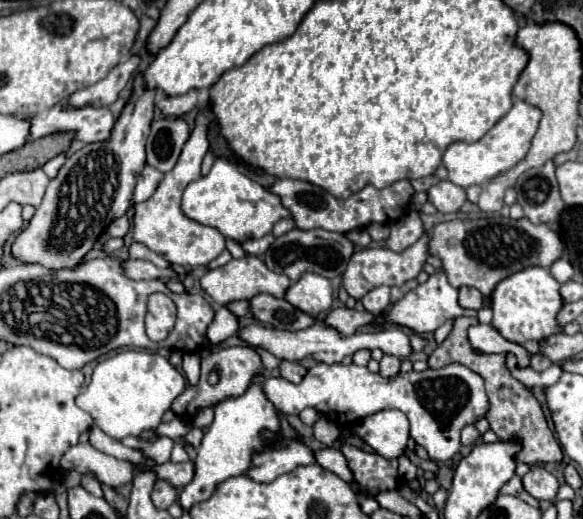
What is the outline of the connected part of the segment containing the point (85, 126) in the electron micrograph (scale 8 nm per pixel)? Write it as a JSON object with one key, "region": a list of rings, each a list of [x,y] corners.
{"region":[[[54,106],[48,112],[32,118],[30,140],[38,140],[56,132],[74,132],[76,138],[86,144],[104,142],[110,138],[112,126],[114,116],[108,108],[86,106],[80,110],[64,110],[62,106]]]}

